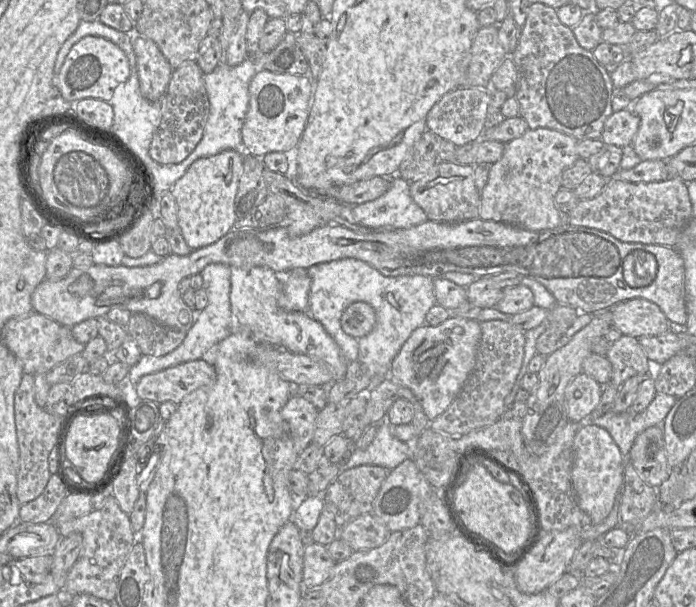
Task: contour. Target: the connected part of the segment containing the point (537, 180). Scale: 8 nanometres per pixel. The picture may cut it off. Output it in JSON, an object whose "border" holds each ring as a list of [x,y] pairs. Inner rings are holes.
{"border":[[[529,128],[521,137],[507,143],[502,157],[491,165],[488,182],[480,193],[479,217],[483,220],[501,222],[530,231],[558,227],[560,217],[555,205],[555,196],[562,188],[562,173],[579,159],[576,150],[577,143],[575,138],[548,128]]]}

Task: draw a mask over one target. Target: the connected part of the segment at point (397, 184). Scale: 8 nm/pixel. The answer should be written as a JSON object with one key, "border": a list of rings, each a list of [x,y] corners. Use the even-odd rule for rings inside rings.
{"border":[[[396,175],[390,178],[388,190],[380,197],[352,206],[355,219],[364,227],[375,230],[380,227],[392,229],[410,228],[428,220],[422,208],[415,203],[410,193],[410,182]]]}

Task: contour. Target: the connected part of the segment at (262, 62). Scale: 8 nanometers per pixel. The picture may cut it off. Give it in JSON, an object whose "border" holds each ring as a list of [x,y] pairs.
{"border":[[[287,34],[284,40],[270,53],[252,56],[258,69],[266,69],[278,74],[308,75],[309,64],[295,41],[295,35]]]}

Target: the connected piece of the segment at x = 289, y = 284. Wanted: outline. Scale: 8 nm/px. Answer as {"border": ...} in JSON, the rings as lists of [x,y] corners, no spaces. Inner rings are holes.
{"border":[[[294,269],[280,274],[282,293],[278,304],[286,311],[309,312],[311,279],[307,269]]]}

